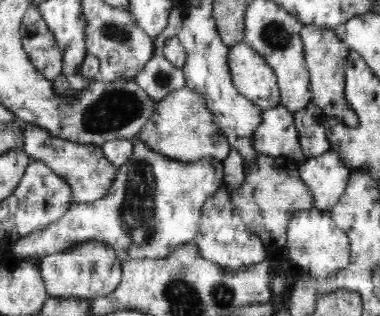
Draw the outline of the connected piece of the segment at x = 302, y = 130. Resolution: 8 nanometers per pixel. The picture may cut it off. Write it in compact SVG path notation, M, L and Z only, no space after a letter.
M313 101L308 103L307 108L294 113L300 147L307 159L319 157L327 153L331 147L326 136L324 117L325 114L313 104Z

